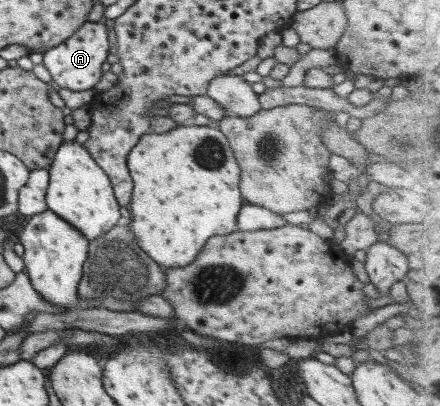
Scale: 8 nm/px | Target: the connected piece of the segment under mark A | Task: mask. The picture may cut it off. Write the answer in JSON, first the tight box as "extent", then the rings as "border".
{"extent":[42,21,112,92],"border":[[[85,21],[68,39],[60,42],[42,53],[42,63],[51,76],[50,84],[61,88],[68,88],[73,92],[89,90],[101,78],[101,64],[112,50],[110,29],[105,27],[103,21]]]}

